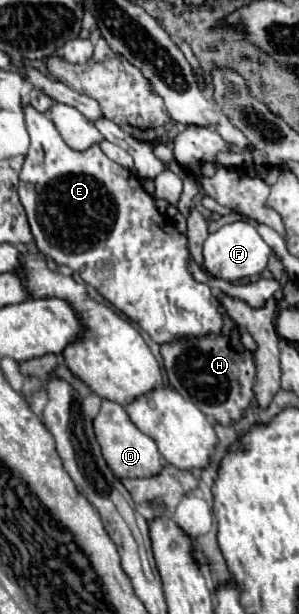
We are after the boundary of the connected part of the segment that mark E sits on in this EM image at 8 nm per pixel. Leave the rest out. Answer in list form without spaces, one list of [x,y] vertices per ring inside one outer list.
[[[27,106],[25,120],[31,146],[19,174],[19,198],[27,212],[31,234],[39,252],[53,258],[57,264],[65,264],[79,272],[89,286],[93,286],[127,318],[135,320],[157,344],[171,342],[181,336],[221,332],[223,322],[217,312],[217,298],[213,290],[195,282],[187,272],[187,238],[177,232],[173,220],[169,226],[169,220],[155,208],[155,200],[145,192],[139,178],[109,160],[97,144],[85,152],[71,150],[47,114]]]

